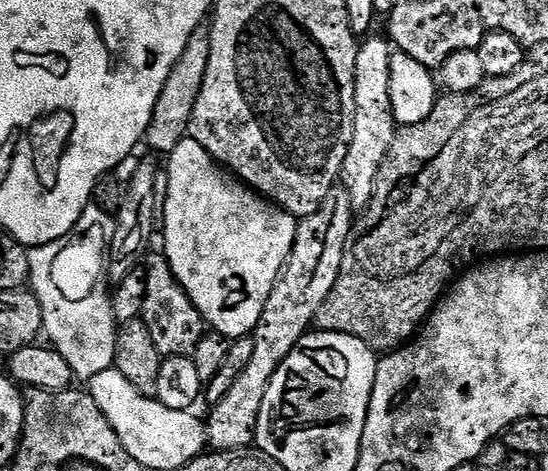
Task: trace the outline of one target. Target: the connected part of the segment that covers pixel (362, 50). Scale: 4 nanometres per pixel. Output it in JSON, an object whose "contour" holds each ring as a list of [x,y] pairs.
{"contour":[[[370,34],[358,45],[356,54],[356,114],[352,122],[352,142],[344,158],[340,187],[348,194],[356,210],[365,210],[370,205],[372,190],[376,186],[376,174],[392,146],[396,131],[392,110],[392,44],[385,35]]]}

